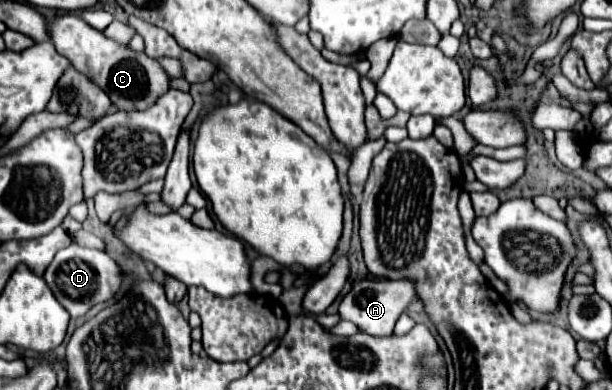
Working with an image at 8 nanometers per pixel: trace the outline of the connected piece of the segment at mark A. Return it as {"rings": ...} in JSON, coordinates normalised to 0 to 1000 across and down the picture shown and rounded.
{"rings":[[[588,721],[582,726],[572,751],[562,756],[562,767],[556,772],[552,803],[559,818],[575,823],[592,854],[601,854],[609,862],[636,862],[644,854],[644,833],[650,823],[650,813],[663,797],[667,777],[676,767],[680,746],[676,731],[670,721]]]}

